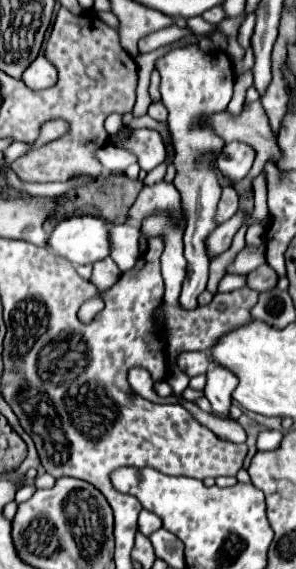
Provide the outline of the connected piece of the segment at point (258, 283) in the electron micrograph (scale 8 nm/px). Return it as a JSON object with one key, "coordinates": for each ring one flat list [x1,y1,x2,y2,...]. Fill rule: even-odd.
{"coordinates":[[261,264,251,274,247,274,247,286,257,290,257,292,273,290,277,286,277,280,279,280,279,276,269,264]]}

